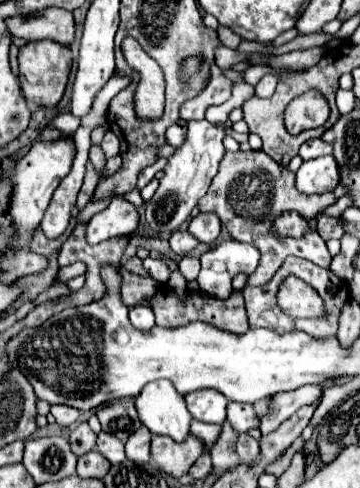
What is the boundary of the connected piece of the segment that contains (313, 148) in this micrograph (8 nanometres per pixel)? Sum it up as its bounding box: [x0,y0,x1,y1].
[299,139,333,161]

